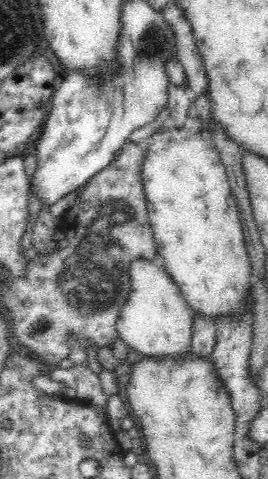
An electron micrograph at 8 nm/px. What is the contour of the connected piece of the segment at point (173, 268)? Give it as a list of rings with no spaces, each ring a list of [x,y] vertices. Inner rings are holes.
[[[170,124],[161,129],[152,134],[151,145],[140,165],[148,223],[152,228],[158,258],[193,313],[201,313],[213,322],[218,315],[236,317],[236,313],[244,309],[244,299],[250,295],[252,285],[240,214],[225,165],[202,132],[192,134],[188,128],[176,128]]]

